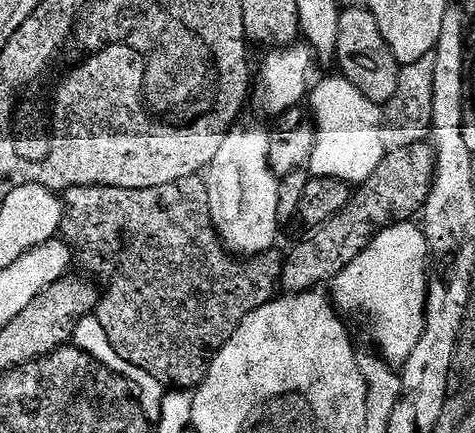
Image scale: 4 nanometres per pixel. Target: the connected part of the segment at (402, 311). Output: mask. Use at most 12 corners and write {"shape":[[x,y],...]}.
{"shape":[[395,223],[331,284],[404,367],[423,337],[428,253]]}

